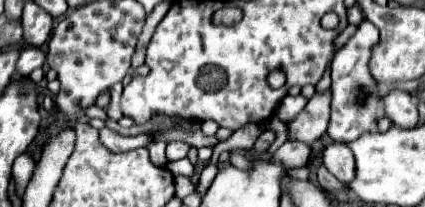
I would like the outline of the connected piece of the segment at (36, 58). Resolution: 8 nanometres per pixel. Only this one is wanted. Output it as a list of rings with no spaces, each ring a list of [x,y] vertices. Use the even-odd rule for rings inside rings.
[[[27,46],[21,50],[19,54],[19,60],[17,60],[17,72],[21,76],[29,76],[35,68],[41,68],[45,62],[45,54],[39,50],[39,48],[33,48],[33,46]]]

